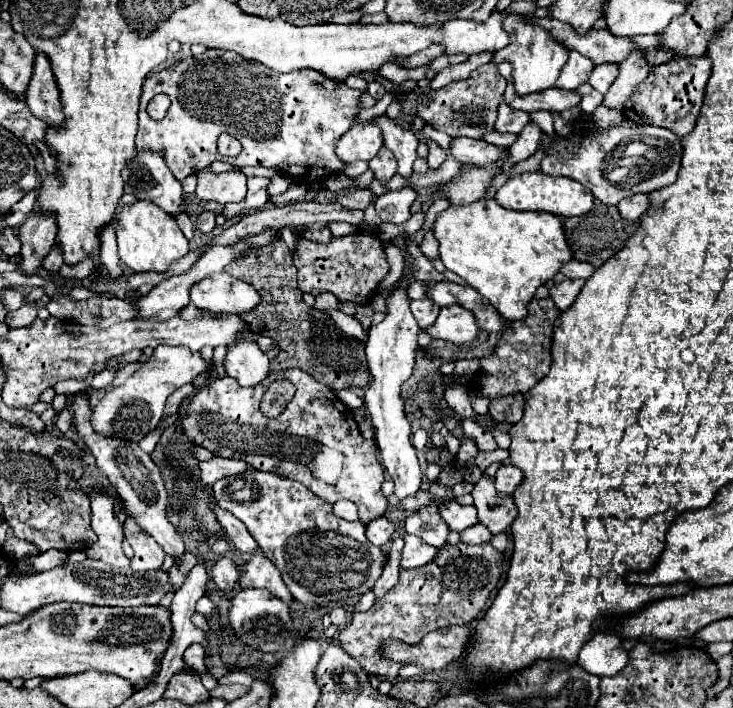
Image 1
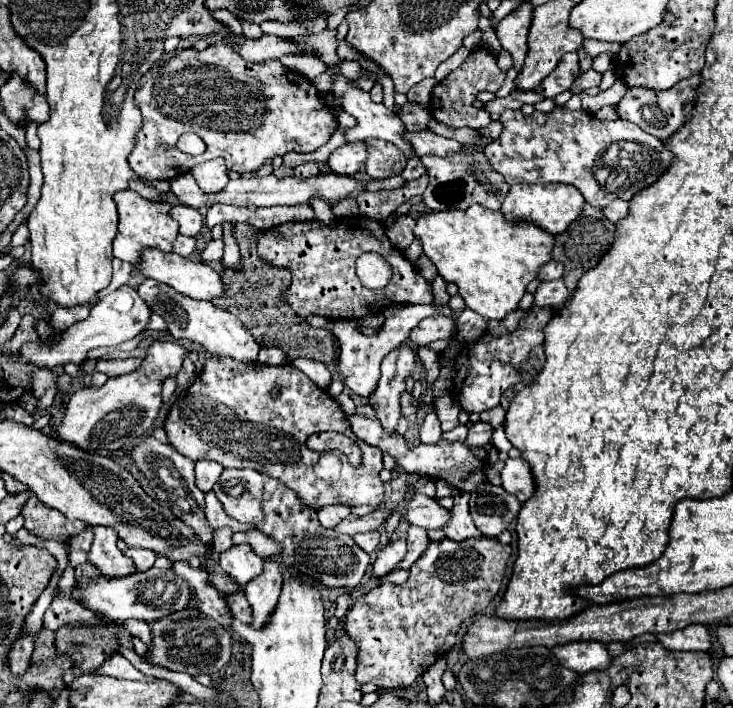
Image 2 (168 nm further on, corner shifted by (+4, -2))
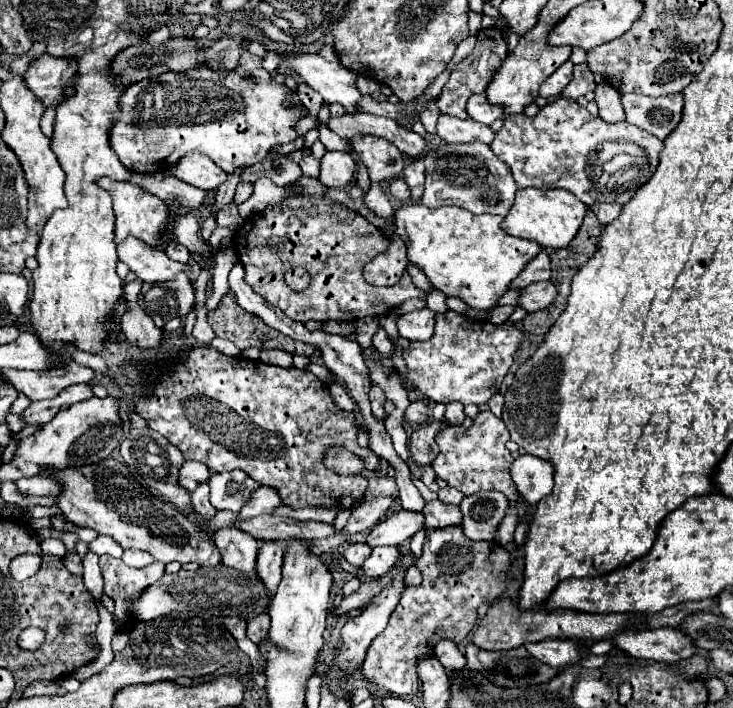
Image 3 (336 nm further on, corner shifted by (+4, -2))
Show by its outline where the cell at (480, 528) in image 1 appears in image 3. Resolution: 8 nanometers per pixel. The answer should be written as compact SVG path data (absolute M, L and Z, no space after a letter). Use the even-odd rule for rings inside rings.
M429 500L423 506L425 528L443 528L459 524L459 506L449 506L439 500Z

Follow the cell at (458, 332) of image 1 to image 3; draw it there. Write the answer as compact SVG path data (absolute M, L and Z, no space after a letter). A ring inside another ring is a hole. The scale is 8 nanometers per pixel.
M429 308L401 314L397 320L399 334L407 340L429 340L433 336L435 314Z

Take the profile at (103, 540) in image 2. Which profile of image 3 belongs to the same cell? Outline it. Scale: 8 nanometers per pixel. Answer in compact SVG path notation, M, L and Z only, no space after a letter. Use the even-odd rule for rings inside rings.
M101 556L99 564L105 578L105 594L115 602L115 632L127 632L137 622L131 610L131 598L139 598L145 588L159 582L165 574L165 564L153 562L147 568L129 568L123 560L111 556Z

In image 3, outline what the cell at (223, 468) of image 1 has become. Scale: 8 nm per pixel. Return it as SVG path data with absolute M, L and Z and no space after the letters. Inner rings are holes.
M183 462L179 468L179 486L191 492L195 486L199 486L199 482L207 482L209 476L211 472L201 462Z

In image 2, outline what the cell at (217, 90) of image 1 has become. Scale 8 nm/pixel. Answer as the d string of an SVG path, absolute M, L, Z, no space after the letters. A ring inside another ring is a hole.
M215 42L203 52L187 48L169 62L153 66L141 78L135 92L135 102L143 114L143 128L137 134L137 144L129 160L133 172L147 180L173 180L177 174L189 172L191 166L219 156L225 158L227 170L241 174L257 172L265 166L265 160L273 160L285 152L313 152L313 148L327 144L337 128L335 112L331 106L327 106L309 78L285 68L281 62L265 62L263 66L243 62L239 54L235 54L235 50L231 50L231 46L225 42ZM187 132L195 132L205 142L207 150L203 154L189 156L177 150L177 138Z

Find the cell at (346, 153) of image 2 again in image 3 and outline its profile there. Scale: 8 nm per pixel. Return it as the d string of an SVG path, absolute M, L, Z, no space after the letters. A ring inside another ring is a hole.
M325 152L321 158L319 182L325 188L343 188L355 178L355 162L347 152Z

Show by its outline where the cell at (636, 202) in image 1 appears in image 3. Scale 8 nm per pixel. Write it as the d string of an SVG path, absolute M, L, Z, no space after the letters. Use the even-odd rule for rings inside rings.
M595 204L595 206L591 206L591 210L595 212L595 216L597 216L597 220L601 224L609 224L611 220L615 220L619 216L621 206L615 206L615 204Z

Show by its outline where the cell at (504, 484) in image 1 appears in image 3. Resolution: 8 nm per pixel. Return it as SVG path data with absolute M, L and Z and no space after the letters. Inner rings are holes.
M525 454L519 456L513 464L511 464L511 478L519 488L519 494L527 500L527 504L535 506L541 498L545 498L547 494L551 494L553 490L553 464Z

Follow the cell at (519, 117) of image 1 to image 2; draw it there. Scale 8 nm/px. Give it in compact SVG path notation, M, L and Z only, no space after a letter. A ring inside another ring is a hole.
M493 120L487 128L481 128L479 132L481 132L485 138L489 138L489 140L497 140L499 134L503 132L503 122L501 122L501 120Z

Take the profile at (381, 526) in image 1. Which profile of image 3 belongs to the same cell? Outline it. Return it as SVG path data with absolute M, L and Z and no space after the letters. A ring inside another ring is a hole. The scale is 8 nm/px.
M353 542L353 544L349 544L349 546L345 548L345 552L343 552L345 560L347 560L351 566L355 566L355 568L361 568L363 562L369 558L369 554L371 554L371 548L369 548L365 542Z

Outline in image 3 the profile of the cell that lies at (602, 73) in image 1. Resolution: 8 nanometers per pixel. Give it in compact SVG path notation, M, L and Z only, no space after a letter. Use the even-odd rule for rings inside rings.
M577 64L573 68L573 80L565 86L565 90L561 92L561 96L567 96L567 98L579 98L579 96L585 96L587 92L593 92L595 90L595 80L593 80L593 74L587 70L585 64Z

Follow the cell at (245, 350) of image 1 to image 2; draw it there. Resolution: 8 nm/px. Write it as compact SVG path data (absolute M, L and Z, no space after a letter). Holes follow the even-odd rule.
M147 278L139 286L137 292L155 314L163 316L173 338L185 338L185 340L197 342L213 358L231 358L231 360L237 360L241 364L255 364L257 362L259 344L255 342L255 338L251 338L251 332L239 322L239 318L235 318L227 310L221 310L221 308L213 306L211 302L199 302L193 298L187 298L187 296L171 290L171 286L159 284L151 278Z

